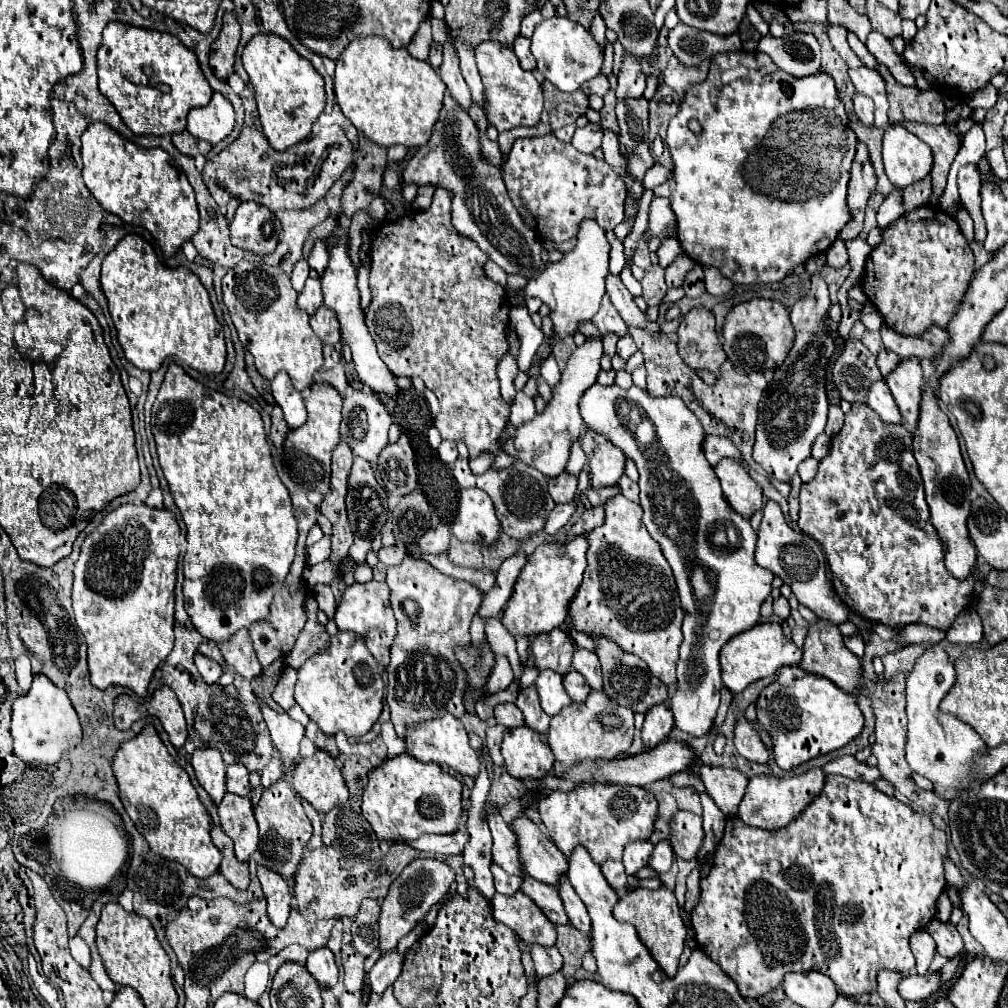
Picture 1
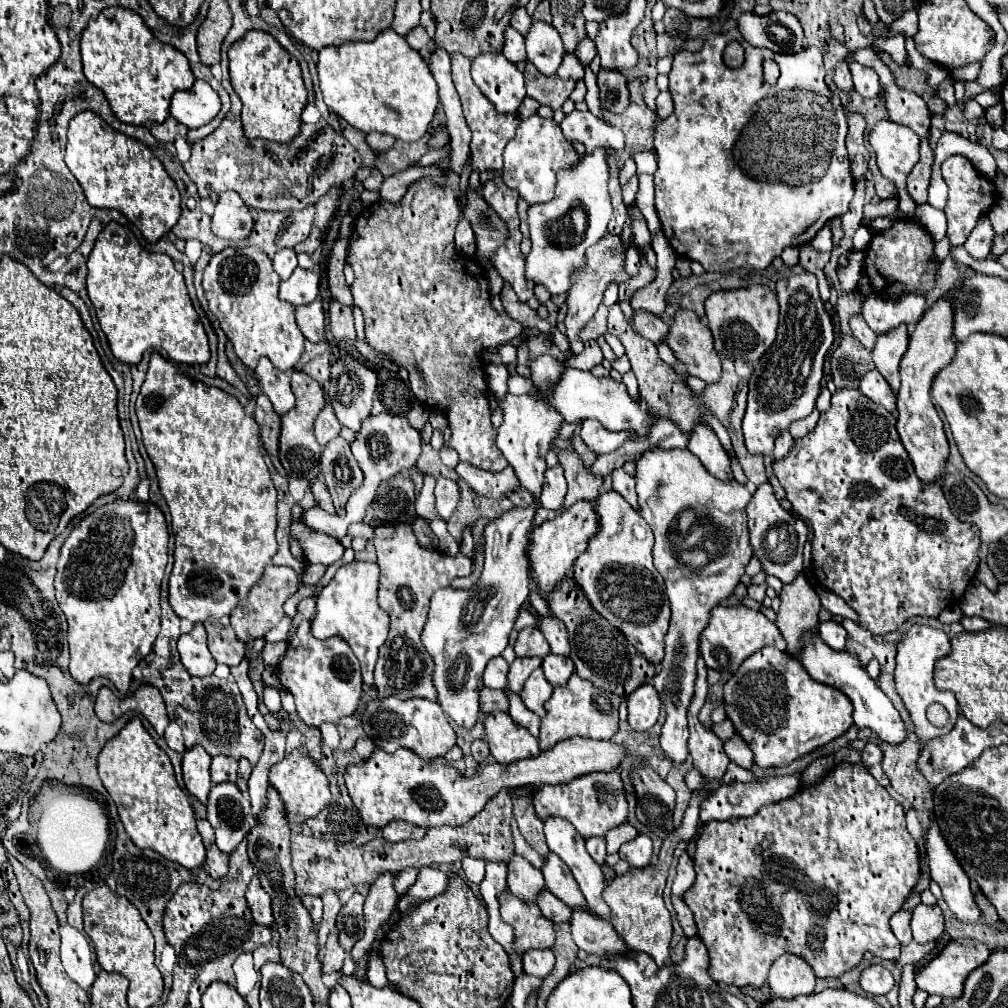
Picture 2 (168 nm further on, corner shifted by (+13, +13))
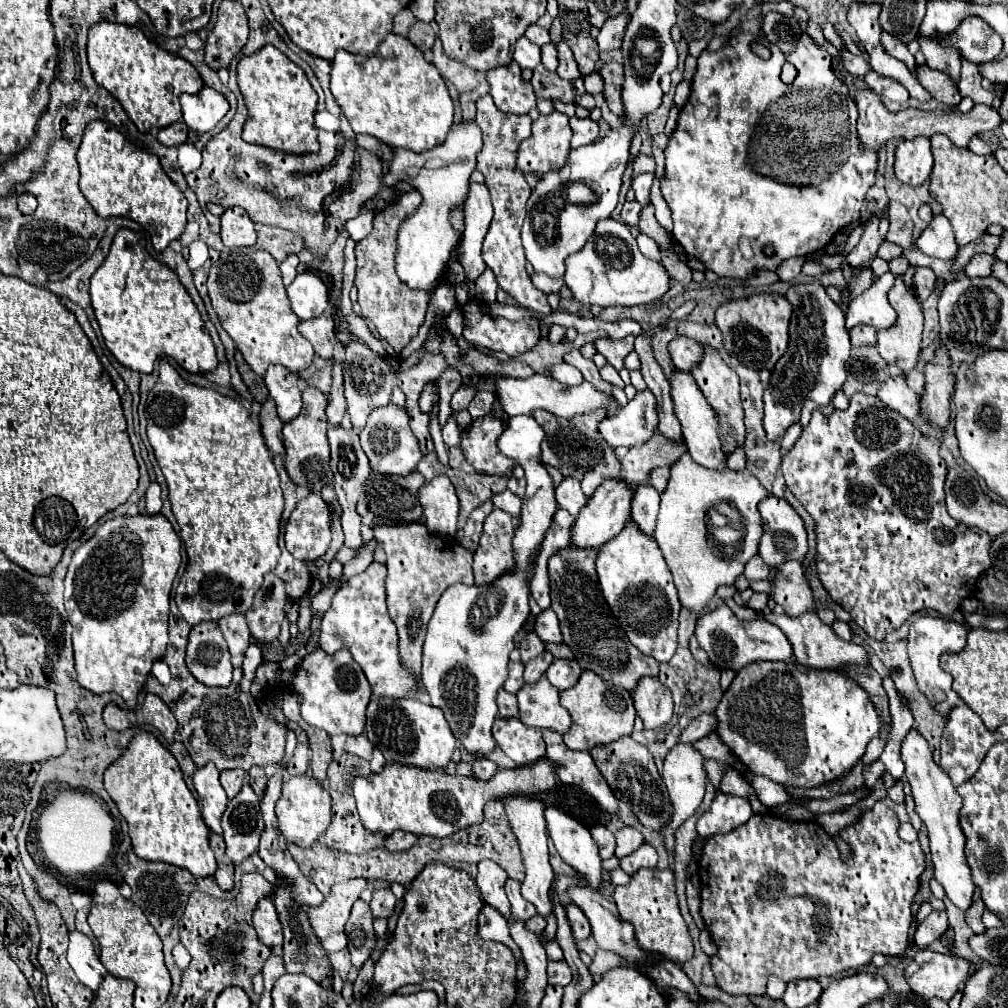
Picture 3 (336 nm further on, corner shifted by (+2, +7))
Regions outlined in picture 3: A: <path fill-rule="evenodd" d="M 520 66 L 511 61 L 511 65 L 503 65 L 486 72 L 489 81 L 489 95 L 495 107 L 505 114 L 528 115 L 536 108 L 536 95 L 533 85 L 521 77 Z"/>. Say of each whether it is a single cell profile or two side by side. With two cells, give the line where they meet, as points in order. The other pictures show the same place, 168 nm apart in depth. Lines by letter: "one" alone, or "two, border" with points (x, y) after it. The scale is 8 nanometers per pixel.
A: one

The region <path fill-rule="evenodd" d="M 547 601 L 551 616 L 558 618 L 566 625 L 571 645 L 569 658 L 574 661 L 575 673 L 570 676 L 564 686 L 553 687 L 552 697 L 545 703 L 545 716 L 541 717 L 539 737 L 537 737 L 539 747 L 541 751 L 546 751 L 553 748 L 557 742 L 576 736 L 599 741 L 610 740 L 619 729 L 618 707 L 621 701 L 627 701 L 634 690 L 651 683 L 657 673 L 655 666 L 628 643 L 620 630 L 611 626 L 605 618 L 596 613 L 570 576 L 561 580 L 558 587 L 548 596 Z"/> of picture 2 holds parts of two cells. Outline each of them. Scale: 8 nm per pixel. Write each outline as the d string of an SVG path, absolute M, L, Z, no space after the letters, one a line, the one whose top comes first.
M570 576L561 580L547 601L551 616L566 625L571 645L569 658L574 661L575 674L580 678L589 680L600 689L617 694L624 701L627 701L634 690L651 683L657 673L655 666L628 643L620 630L596 613Z
M572 674L564 686L553 687L552 697L545 703L545 716L541 717L537 737L541 751L576 736L599 741L610 740L619 729L618 707L621 701L617 694L592 685L592 682L580 678L578 674Z

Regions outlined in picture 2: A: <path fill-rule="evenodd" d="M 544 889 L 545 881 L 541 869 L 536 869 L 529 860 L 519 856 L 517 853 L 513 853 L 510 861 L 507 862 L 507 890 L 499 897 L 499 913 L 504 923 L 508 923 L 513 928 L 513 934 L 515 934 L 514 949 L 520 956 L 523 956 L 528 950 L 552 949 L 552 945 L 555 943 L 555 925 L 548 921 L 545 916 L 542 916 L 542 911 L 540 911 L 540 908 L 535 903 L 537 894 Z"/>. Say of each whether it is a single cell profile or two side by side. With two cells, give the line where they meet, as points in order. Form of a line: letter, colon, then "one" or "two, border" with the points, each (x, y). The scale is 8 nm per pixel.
A: two, border (507, 889), (526, 901), (534, 903)

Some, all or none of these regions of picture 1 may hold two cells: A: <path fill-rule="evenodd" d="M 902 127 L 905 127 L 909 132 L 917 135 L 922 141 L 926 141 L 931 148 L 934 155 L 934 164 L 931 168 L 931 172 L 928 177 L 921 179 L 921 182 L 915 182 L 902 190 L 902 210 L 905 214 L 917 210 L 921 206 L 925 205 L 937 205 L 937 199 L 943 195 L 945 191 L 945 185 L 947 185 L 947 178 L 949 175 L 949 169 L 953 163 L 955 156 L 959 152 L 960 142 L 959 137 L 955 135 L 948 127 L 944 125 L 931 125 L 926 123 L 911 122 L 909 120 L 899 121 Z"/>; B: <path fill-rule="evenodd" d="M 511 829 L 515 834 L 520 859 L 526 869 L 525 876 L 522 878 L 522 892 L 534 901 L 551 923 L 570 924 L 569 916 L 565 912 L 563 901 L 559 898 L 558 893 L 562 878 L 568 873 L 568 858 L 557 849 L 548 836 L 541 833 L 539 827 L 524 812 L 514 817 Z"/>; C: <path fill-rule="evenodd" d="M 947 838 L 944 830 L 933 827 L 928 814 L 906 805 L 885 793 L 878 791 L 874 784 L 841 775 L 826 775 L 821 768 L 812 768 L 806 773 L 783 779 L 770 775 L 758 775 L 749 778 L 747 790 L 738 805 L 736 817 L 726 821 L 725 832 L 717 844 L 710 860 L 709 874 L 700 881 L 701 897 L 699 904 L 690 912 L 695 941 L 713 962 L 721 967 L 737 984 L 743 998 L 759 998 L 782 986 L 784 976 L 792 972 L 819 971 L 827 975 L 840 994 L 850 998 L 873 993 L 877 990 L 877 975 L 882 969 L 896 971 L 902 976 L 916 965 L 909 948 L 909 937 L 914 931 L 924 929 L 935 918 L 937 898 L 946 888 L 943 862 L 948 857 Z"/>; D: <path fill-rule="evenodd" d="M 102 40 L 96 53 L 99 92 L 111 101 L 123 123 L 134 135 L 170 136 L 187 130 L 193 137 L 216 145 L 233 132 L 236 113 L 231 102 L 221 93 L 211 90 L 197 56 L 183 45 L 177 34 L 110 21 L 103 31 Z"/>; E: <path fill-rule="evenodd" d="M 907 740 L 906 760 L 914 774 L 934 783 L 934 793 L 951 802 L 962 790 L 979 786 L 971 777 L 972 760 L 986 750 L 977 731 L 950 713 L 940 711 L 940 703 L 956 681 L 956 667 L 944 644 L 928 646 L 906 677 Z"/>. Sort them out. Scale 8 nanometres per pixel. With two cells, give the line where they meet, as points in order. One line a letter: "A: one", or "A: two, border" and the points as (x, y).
A: two, border (929, 175), (931, 185), (929, 203)
B: two, border (525, 875), (530, 875), (540, 882), (545, 882), (557, 888)
C: two, border (826, 775), (822, 791), (796, 817), (779, 828), (759, 828), (735, 817)
D: two, border (213, 92), (205, 106), (194, 107), (186, 115), (186, 129)
E: one

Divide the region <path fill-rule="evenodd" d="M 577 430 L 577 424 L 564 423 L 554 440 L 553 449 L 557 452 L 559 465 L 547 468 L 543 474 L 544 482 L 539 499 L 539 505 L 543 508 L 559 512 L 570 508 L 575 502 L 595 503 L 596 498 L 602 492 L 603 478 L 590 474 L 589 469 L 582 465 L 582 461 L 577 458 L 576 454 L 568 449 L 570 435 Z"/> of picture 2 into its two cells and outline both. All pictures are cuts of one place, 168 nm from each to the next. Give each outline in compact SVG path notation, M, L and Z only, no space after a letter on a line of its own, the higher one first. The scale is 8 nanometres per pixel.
M564 423L553 444L559 466L564 469L564 477L567 482L567 492L561 511L570 508L575 502L595 503L596 498L602 492L603 478L590 474L589 469L582 465L582 461L577 458L576 454L568 449L570 435L577 430L577 424Z
M562 466L547 468L544 472L544 482L540 493L539 505L549 510L561 511L564 496L567 492L567 482Z

